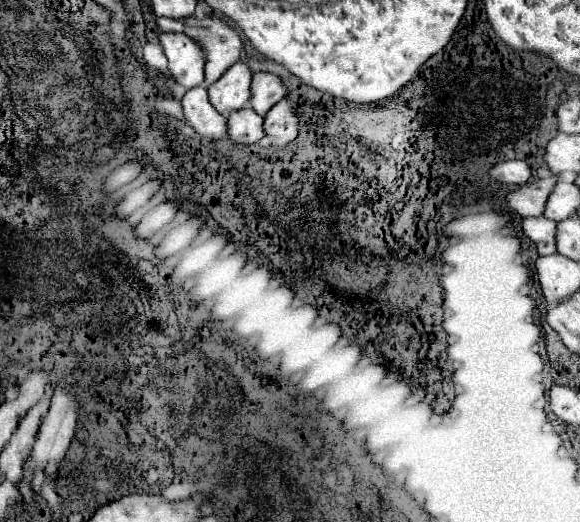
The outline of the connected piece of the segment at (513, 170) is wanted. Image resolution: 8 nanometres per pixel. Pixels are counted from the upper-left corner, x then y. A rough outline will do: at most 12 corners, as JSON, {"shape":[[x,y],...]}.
{"shape":[[501,161],[489,169],[493,179],[525,185],[531,169],[525,161]]}

